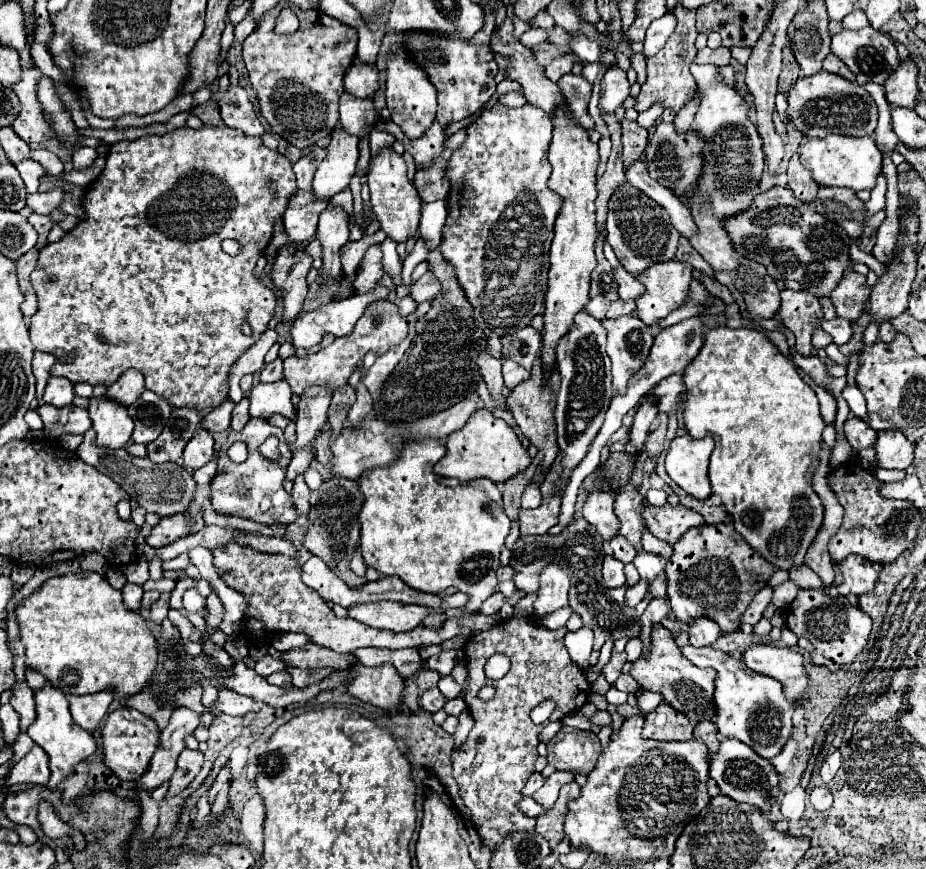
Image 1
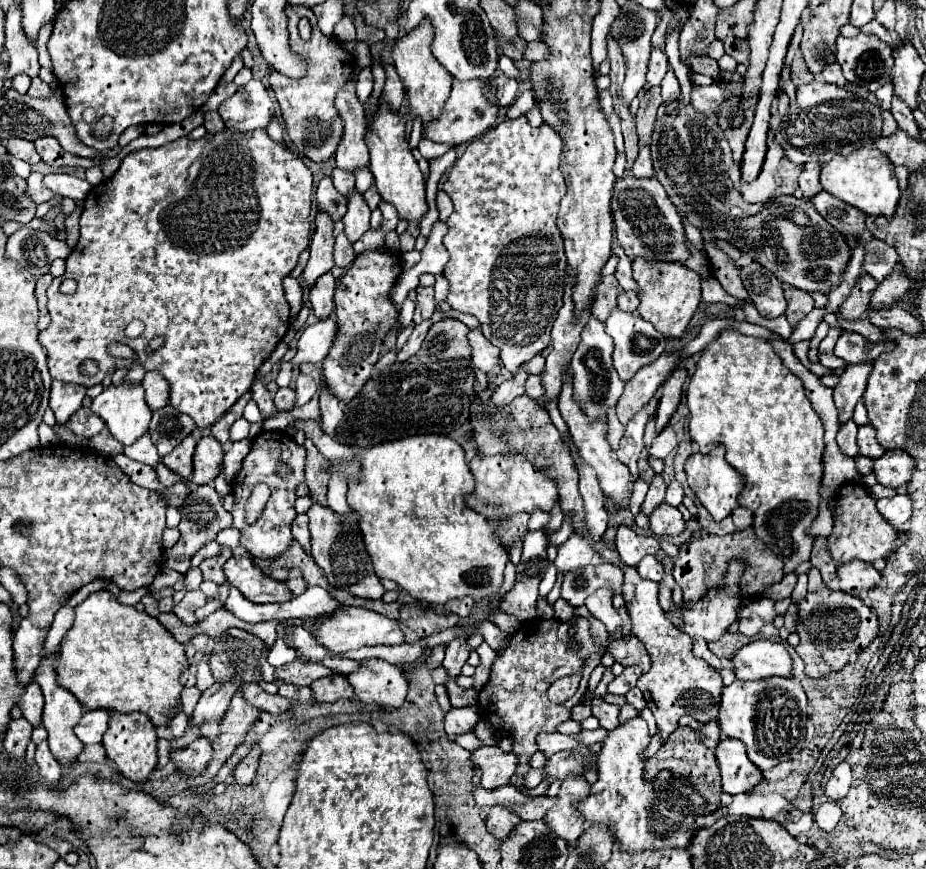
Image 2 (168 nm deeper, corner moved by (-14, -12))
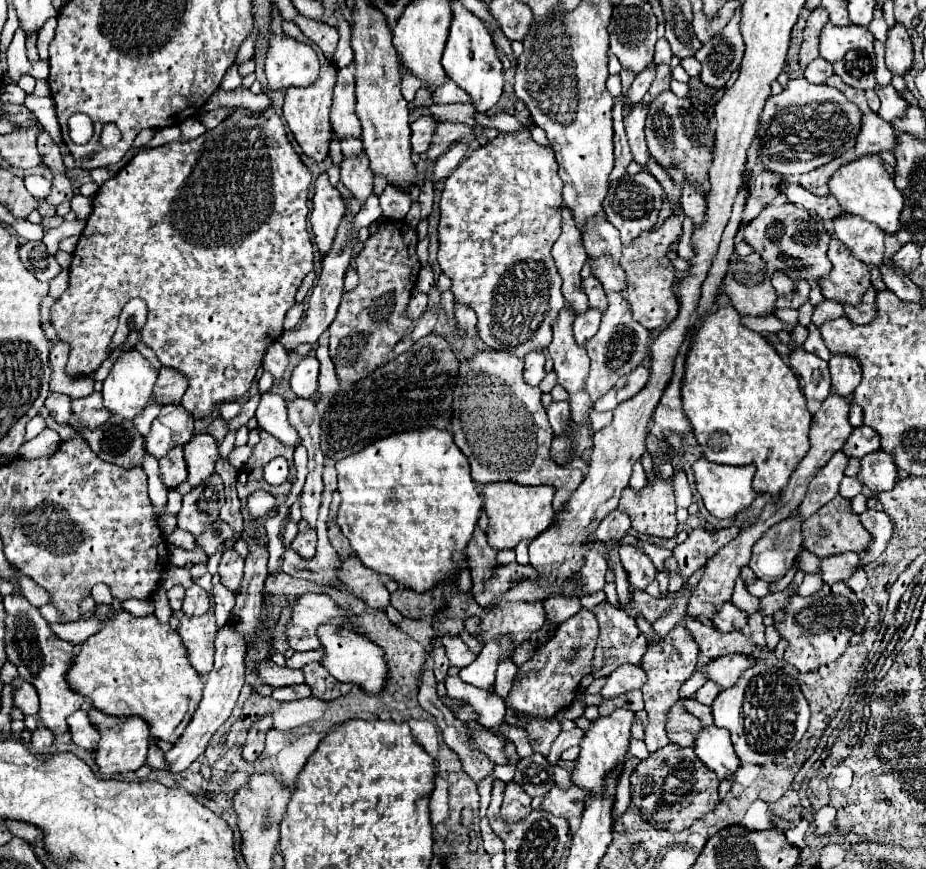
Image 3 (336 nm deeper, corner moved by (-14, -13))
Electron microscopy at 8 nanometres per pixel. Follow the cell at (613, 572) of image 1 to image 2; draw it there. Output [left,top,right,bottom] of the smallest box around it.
[562,563,624,607]

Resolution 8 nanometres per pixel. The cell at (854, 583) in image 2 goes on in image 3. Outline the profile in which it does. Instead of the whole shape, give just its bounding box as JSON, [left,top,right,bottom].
[820,552,858,584]

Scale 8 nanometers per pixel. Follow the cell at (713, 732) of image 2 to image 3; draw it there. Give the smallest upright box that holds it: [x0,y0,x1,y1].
[668,702,702,746]

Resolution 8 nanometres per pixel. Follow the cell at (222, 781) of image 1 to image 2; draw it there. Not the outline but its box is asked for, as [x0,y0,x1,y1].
[232,747,260,787]

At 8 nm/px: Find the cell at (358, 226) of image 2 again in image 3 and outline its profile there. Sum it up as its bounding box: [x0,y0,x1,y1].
[340,154,374,202]

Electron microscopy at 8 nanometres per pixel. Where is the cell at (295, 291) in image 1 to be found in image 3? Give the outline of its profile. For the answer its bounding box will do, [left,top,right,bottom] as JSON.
[310,172,346,256]

